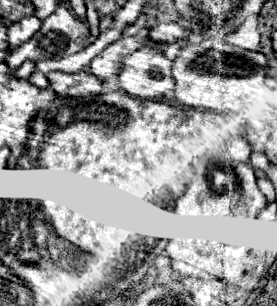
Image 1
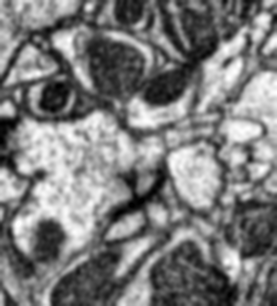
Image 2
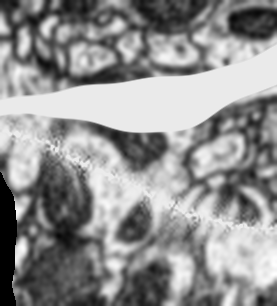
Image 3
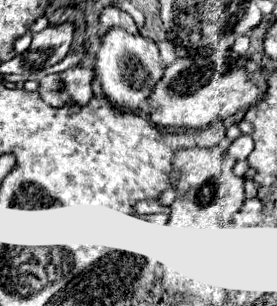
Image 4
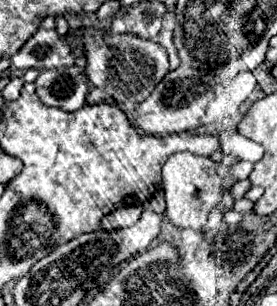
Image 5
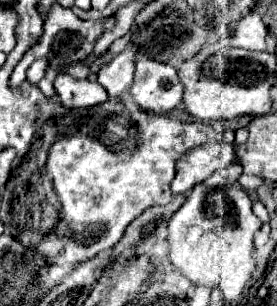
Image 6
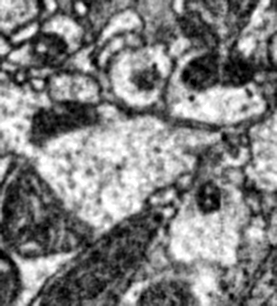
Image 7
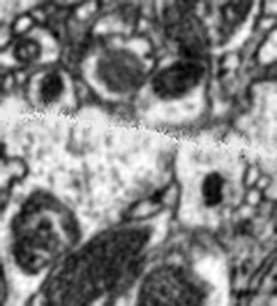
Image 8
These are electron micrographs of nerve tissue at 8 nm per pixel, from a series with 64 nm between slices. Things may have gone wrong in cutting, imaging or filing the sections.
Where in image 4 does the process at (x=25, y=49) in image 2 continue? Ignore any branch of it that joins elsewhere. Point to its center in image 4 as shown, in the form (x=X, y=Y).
(x=49, y=49)

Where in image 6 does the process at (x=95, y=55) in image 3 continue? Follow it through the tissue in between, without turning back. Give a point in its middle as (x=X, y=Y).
(x=74, y=93)

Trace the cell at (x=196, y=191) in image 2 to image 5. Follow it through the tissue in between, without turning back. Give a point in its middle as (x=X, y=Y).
(x=193, y=187)

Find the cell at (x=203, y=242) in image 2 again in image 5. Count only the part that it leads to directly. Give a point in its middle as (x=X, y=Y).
(x=150, y=302)

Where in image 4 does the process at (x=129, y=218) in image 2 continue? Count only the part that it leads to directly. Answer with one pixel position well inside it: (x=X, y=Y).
(x=152, y=207)

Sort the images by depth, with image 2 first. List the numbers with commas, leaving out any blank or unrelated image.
2, 5, 8, 4, 7, 1, 6, 3

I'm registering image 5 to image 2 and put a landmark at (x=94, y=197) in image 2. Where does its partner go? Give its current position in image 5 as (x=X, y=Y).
(x=83, y=191)

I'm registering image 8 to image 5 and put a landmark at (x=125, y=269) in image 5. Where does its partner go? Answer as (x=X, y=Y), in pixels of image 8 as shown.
(x=138, y=267)

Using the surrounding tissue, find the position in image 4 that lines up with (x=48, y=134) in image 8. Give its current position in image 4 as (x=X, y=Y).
(x=38, y=132)

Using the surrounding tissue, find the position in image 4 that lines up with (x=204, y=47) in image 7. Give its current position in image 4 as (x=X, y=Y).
(x=199, y=52)

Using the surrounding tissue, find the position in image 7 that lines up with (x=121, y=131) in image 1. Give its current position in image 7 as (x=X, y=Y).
(x=121, y=147)

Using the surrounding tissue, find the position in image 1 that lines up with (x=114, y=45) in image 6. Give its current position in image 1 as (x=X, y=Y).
(x=110, y=45)

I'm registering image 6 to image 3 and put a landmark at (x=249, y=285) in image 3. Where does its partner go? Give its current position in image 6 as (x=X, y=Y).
(x=216, y=301)

